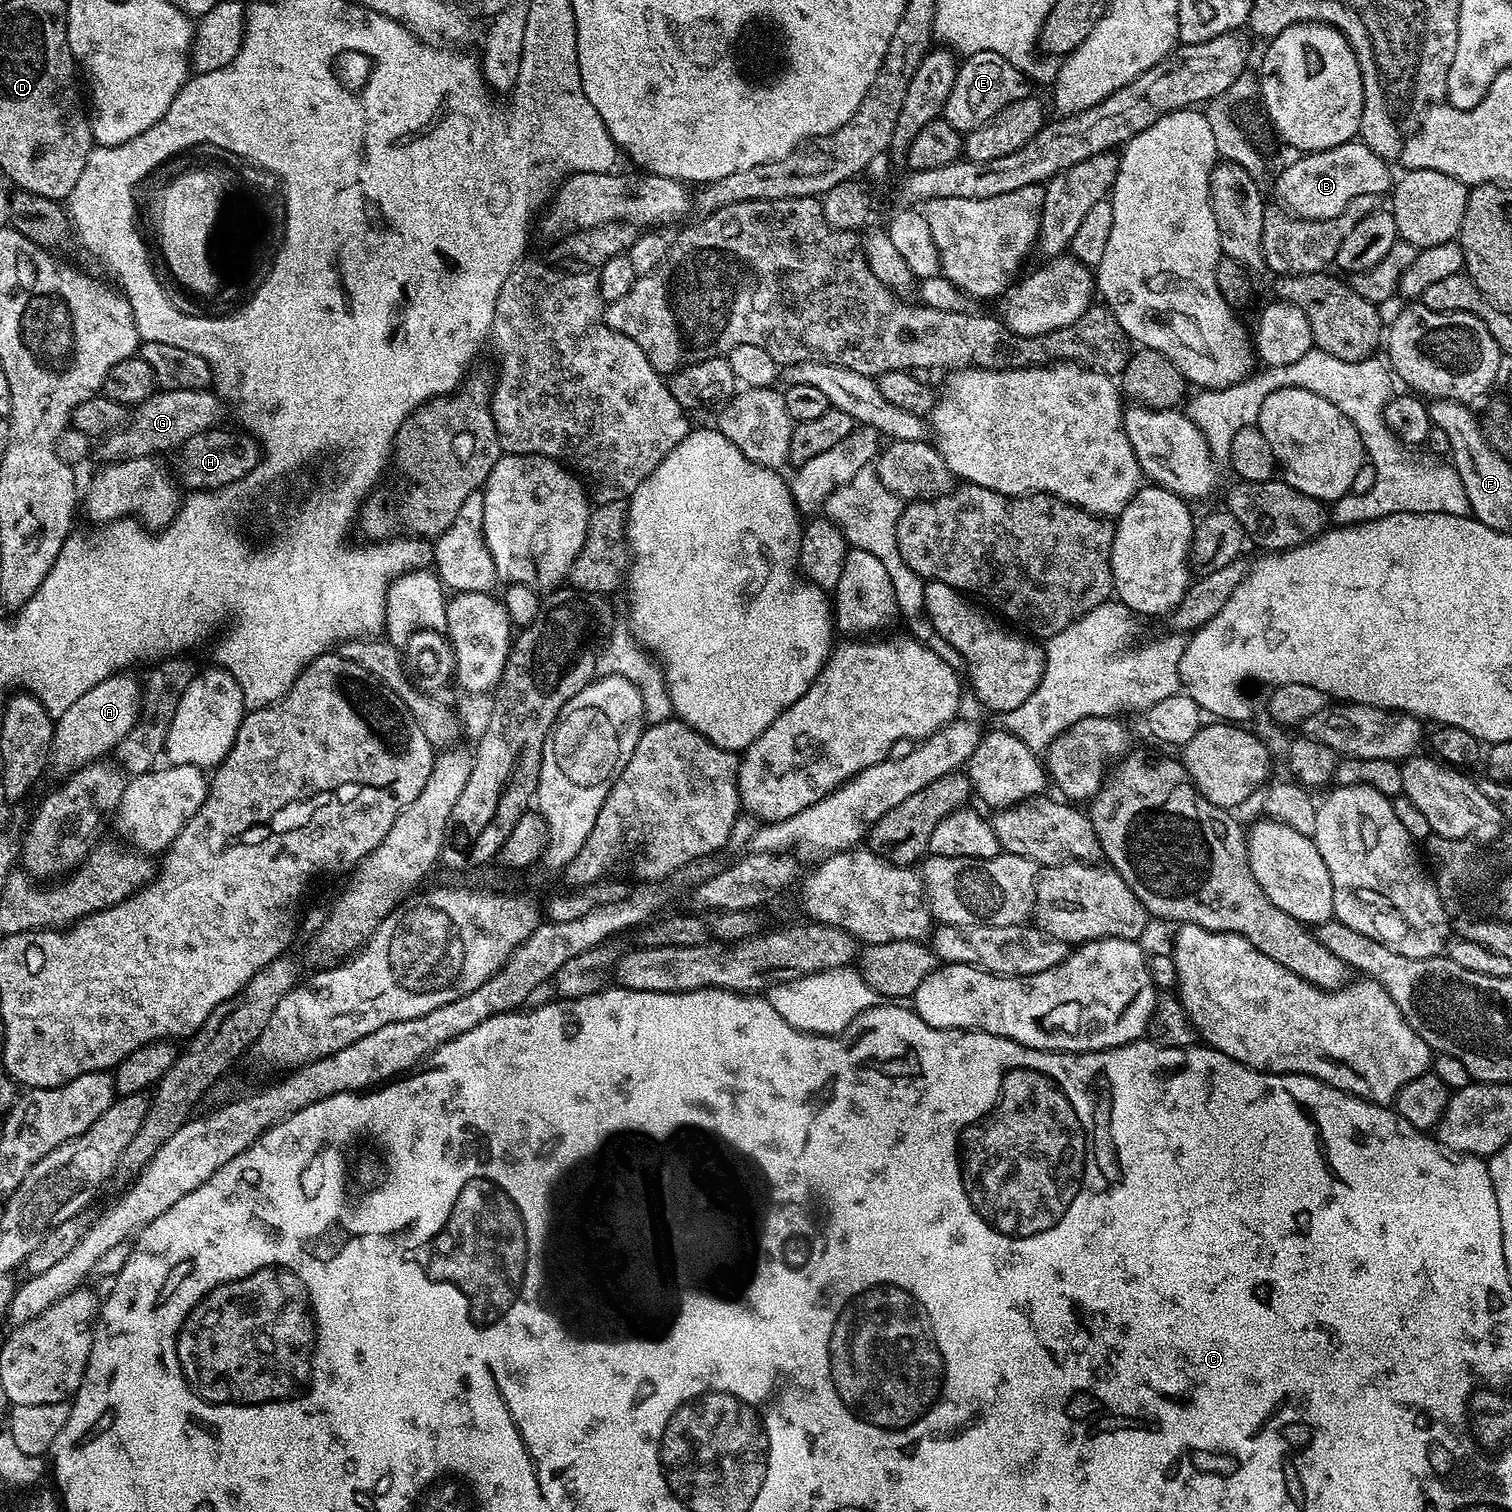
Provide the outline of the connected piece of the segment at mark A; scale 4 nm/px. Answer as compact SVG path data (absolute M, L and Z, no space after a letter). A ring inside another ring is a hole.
M117 674L98 682L98 686L90 686L78 702L66 709L66 714L55 717L55 728L50 755L50 768L59 774L76 772L88 764L107 757L126 734L136 724L140 717L139 679L128 676L132 674Z

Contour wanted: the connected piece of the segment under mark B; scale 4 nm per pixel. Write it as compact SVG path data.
M1359 139L1334 146L1330 150L1309 152L1301 155L1300 160L1288 164L1276 180L1276 200L1287 215L1298 220L1329 220L1350 202L1365 198L1380 198L1393 187L1394 175L1389 161L1382 159L1374 150L1370 150Z

